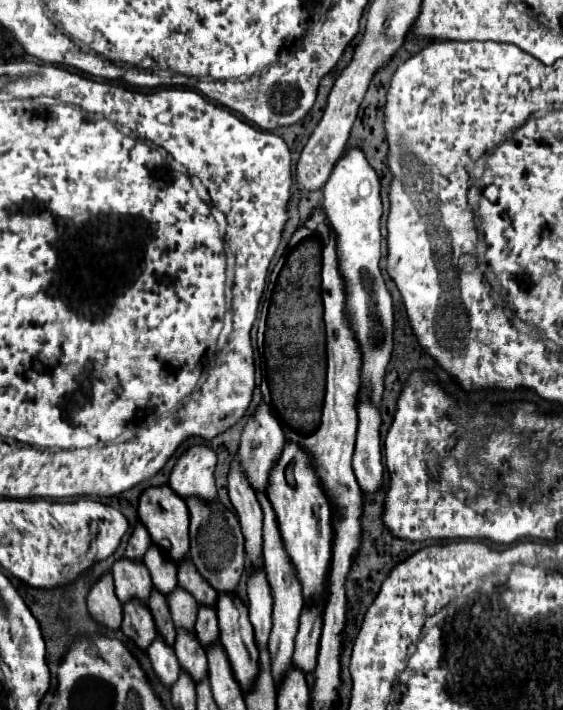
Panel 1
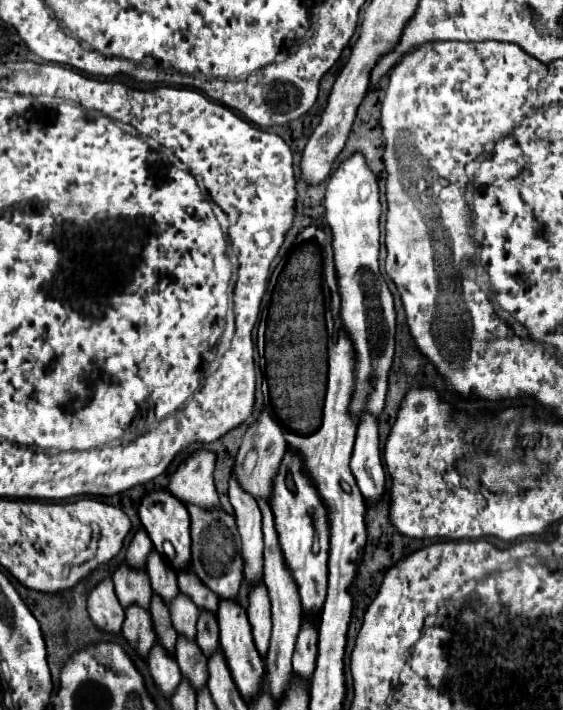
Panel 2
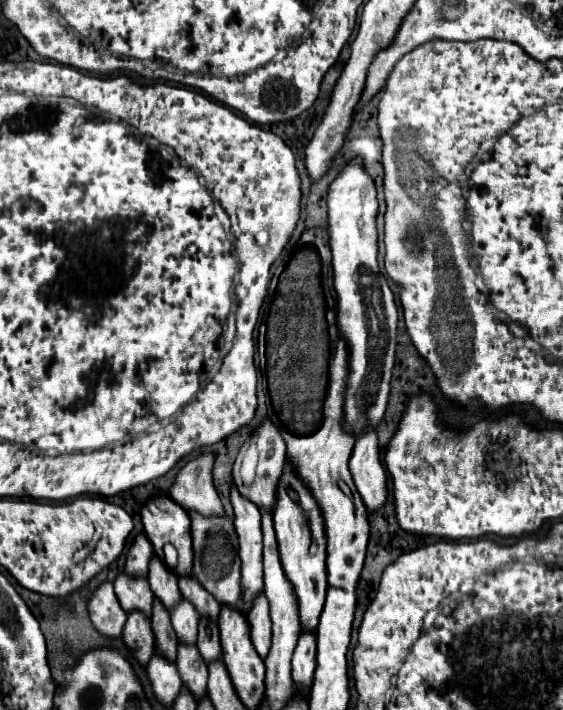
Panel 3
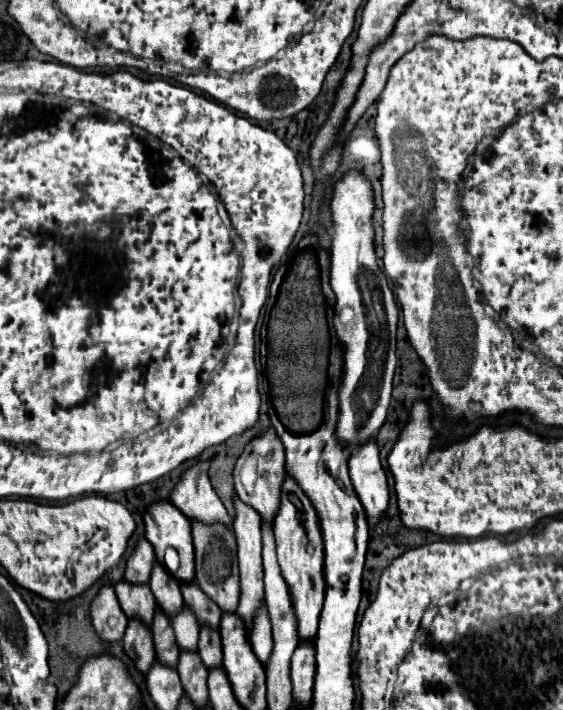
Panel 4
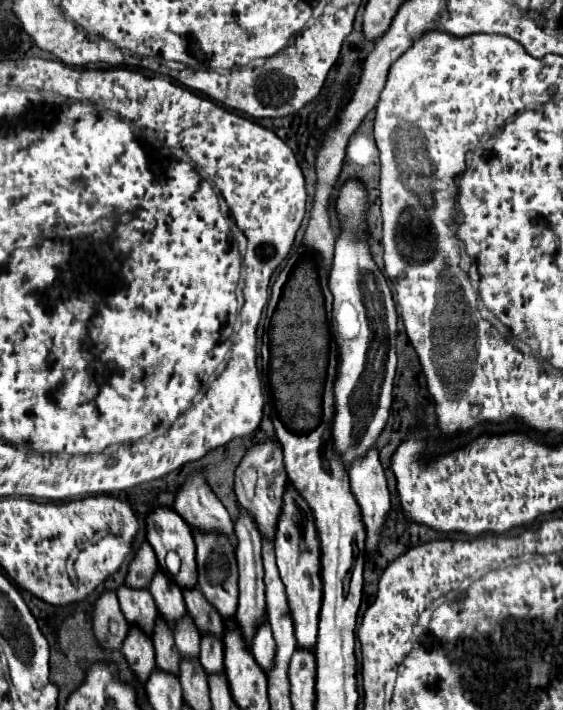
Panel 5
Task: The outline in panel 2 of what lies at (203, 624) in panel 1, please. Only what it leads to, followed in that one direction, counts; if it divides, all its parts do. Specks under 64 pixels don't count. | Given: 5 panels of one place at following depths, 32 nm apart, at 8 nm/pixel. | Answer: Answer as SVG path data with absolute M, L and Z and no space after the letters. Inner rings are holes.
M202 612L198 618L198 636L196 636L196 644L200 646L200 650L204 652L206 658L210 658L212 654L216 654L220 650L220 642L218 642L218 622L216 616Z

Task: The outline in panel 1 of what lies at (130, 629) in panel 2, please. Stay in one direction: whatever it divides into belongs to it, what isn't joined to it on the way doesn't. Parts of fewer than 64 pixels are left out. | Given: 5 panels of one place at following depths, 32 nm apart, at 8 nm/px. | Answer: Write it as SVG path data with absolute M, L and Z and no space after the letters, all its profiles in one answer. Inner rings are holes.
M130 600L124 604L124 622L122 622L122 632L140 648L148 650L152 640L156 638L156 628L152 614L148 612L146 604L140 604L138 600Z

